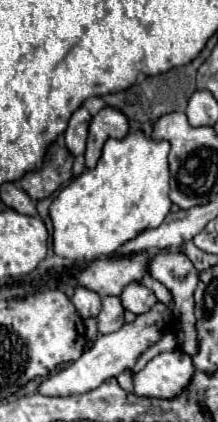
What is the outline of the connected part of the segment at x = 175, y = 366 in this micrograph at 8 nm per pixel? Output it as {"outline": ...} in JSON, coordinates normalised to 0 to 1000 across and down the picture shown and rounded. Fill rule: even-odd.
{"outline":[[[830,827],[729,836],[656,879],[610,889],[619,931],[674,945],[803,945],[894,889],[885,855]]]}

